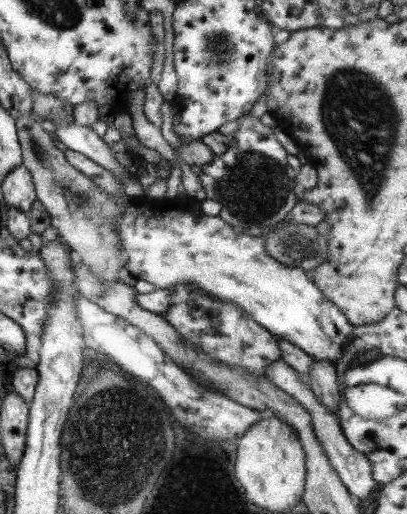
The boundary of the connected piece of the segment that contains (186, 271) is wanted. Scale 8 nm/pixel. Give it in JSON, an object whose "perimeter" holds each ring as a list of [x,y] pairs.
{"perimeter":[[[109,195],[121,206],[123,212],[119,222],[118,246],[127,258],[125,268],[132,276],[146,280],[158,289],[167,289],[178,283],[200,288],[215,299],[237,304],[270,334],[301,348],[313,360],[329,362],[337,368],[338,360],[342,358],[342,347],[346,348],[353,338],[355,326],[350,324],[343,312],[324,296],[318,285],[306,276],[304,268],[288,268],[285,264],[274,260],[272,256],[268,256],[262,236],[250,236],[245,232],[236,233],[237,229],[219,216],[208,216],[203,213],[200,202],[193,198],[148,200],[129,197],[125,200],[121,196]]]}

